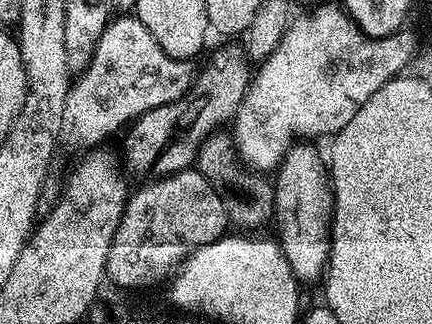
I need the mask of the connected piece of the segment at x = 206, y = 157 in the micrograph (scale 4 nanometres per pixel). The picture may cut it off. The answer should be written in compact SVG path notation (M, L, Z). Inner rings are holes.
M219 128L198 145L196 168L224 200L226 214L238 226L260 226L274 218L274 187L271 179L247 165L229 129Z

